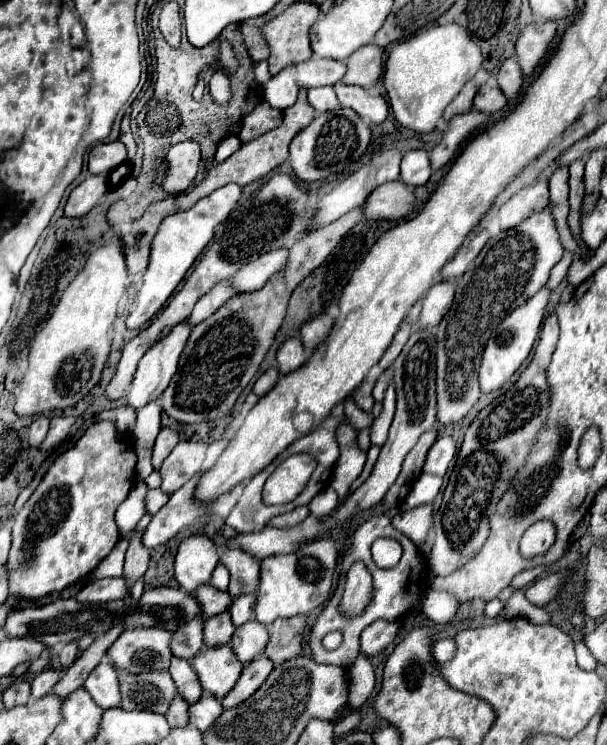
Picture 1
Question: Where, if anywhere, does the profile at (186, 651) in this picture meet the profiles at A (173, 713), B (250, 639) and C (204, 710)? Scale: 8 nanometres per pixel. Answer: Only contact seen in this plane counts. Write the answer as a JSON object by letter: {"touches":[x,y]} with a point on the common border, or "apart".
{"A":"apart","B":"apart","C":"apart"}

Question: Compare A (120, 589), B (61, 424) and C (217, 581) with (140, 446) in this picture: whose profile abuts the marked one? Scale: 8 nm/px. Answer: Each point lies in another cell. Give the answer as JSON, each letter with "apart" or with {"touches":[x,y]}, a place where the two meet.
{"A":"apart","B":"apart","C":"apart"}

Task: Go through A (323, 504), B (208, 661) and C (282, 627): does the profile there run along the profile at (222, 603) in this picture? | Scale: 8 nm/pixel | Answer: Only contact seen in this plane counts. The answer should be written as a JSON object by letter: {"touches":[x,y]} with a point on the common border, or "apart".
{"A":"apart","B":"apart","C":"apart"}

